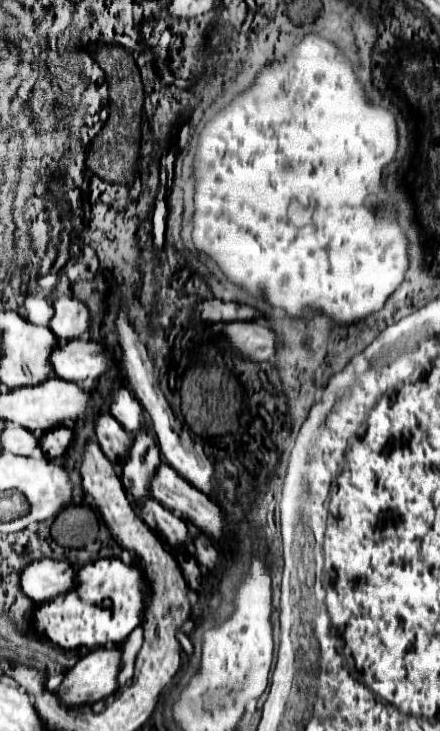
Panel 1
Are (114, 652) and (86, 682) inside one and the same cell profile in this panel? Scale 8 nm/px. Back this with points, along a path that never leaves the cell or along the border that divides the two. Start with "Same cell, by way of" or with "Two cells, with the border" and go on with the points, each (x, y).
Same cell, by way of (87, 679)

